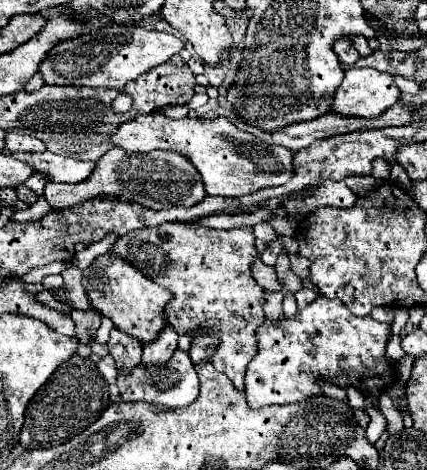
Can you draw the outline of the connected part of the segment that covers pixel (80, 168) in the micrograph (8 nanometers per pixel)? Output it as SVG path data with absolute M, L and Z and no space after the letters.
M50 151L36 155L22 153L22 161L30 163L37 171L50 175L56 183L82 183L92 175L96 167L96 161L76 161L72 157L62 157Z

